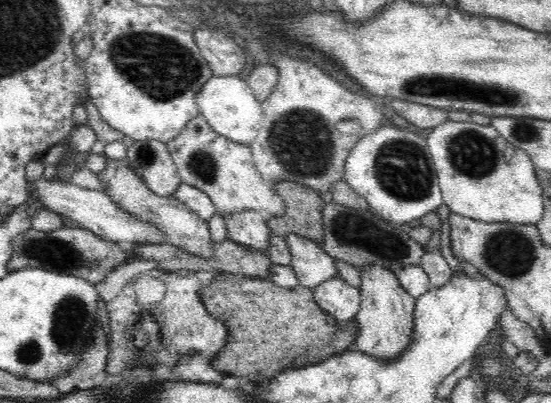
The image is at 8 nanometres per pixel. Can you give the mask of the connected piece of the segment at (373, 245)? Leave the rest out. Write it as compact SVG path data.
M335 202L324 203L322 224L324 227L322 248L333 259L351 264L360 273L365 271L365 267L375 265L374 263L387 267L396 276L407 265L421 266L420 261L425 253L423 246L398 225L378 218L372 211L350 208Z

